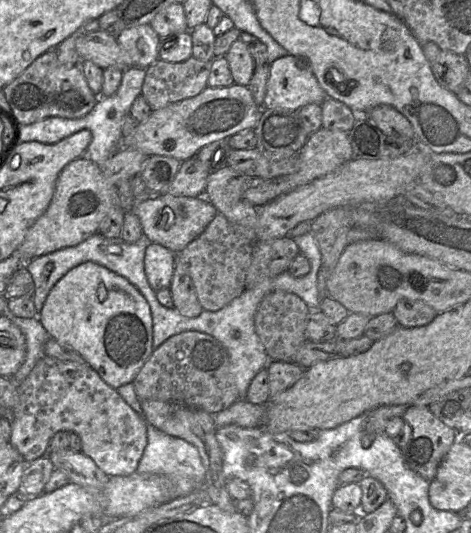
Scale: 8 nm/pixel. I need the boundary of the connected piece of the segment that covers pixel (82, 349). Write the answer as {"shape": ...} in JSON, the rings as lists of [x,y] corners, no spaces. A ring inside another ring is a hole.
{"shape":[[[95,262],[69,270],[51,288],[38,319],[51,338],[79,353],[114,389],[133,382],[154,351],[147,300],[125,277]]]}

